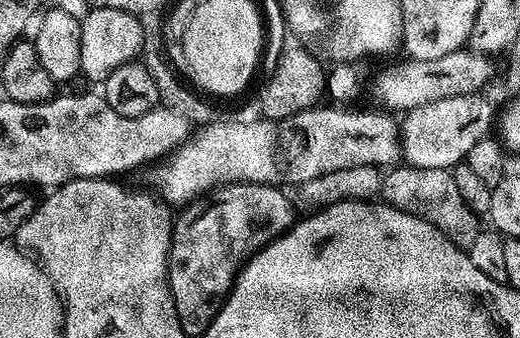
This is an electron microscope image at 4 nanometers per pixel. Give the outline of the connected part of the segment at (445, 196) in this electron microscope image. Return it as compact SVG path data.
M397 164L384 173L382 197L398 211L406 211L406 215L414 215L442 231L442 235L446 235L446 239L450 239L450 243L454 243L459 249L467 251L482 231L481 218L466 205L466 199L462 199L451 169Z

